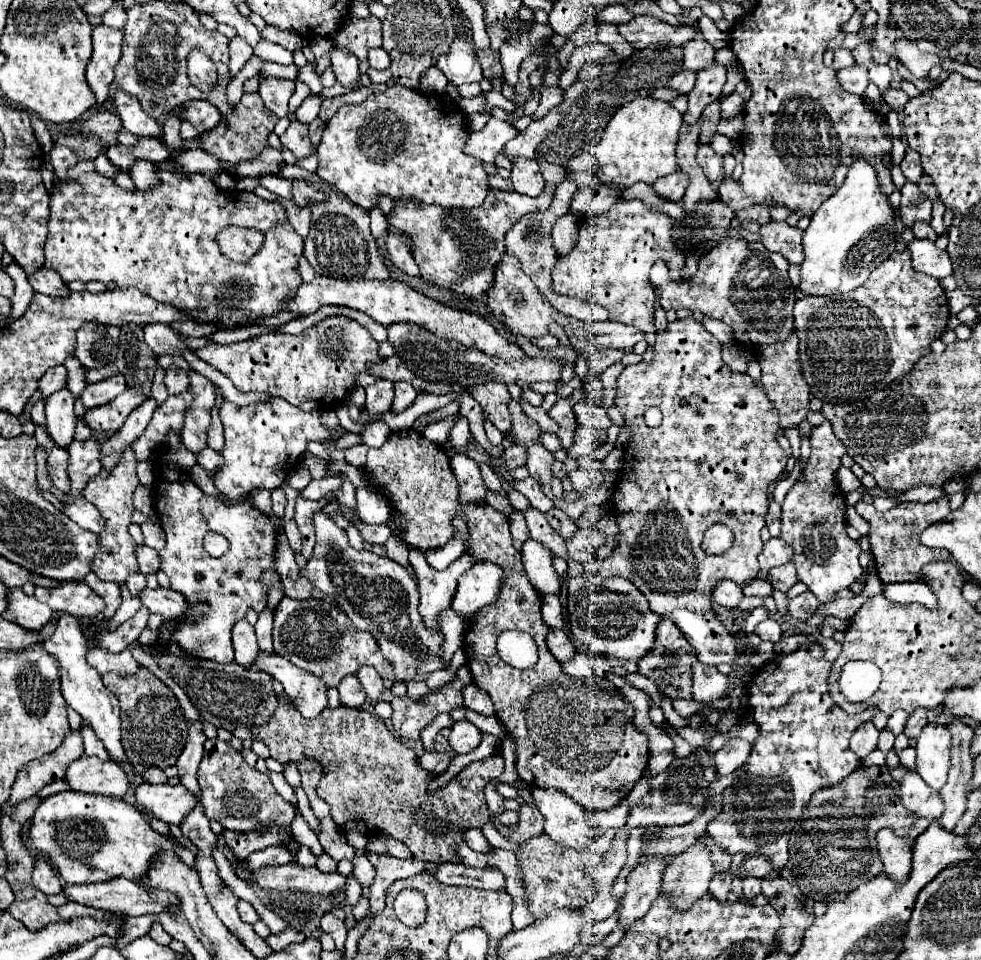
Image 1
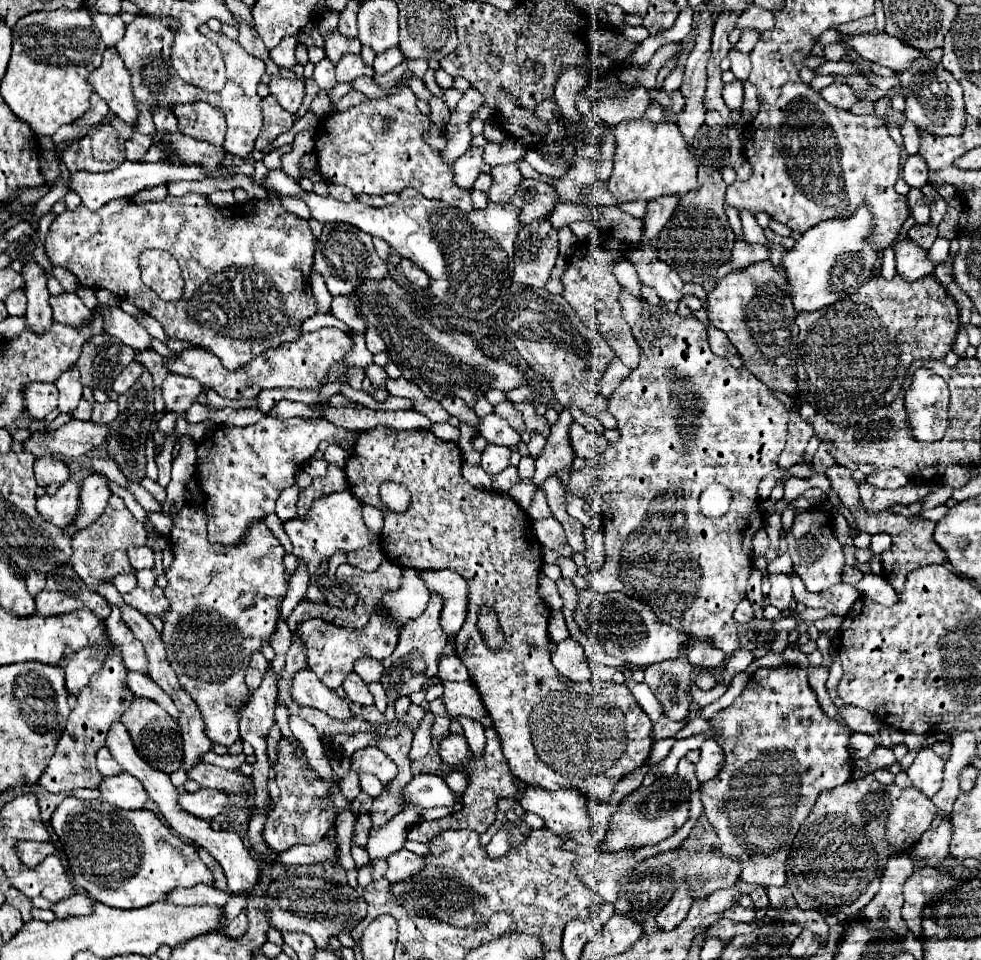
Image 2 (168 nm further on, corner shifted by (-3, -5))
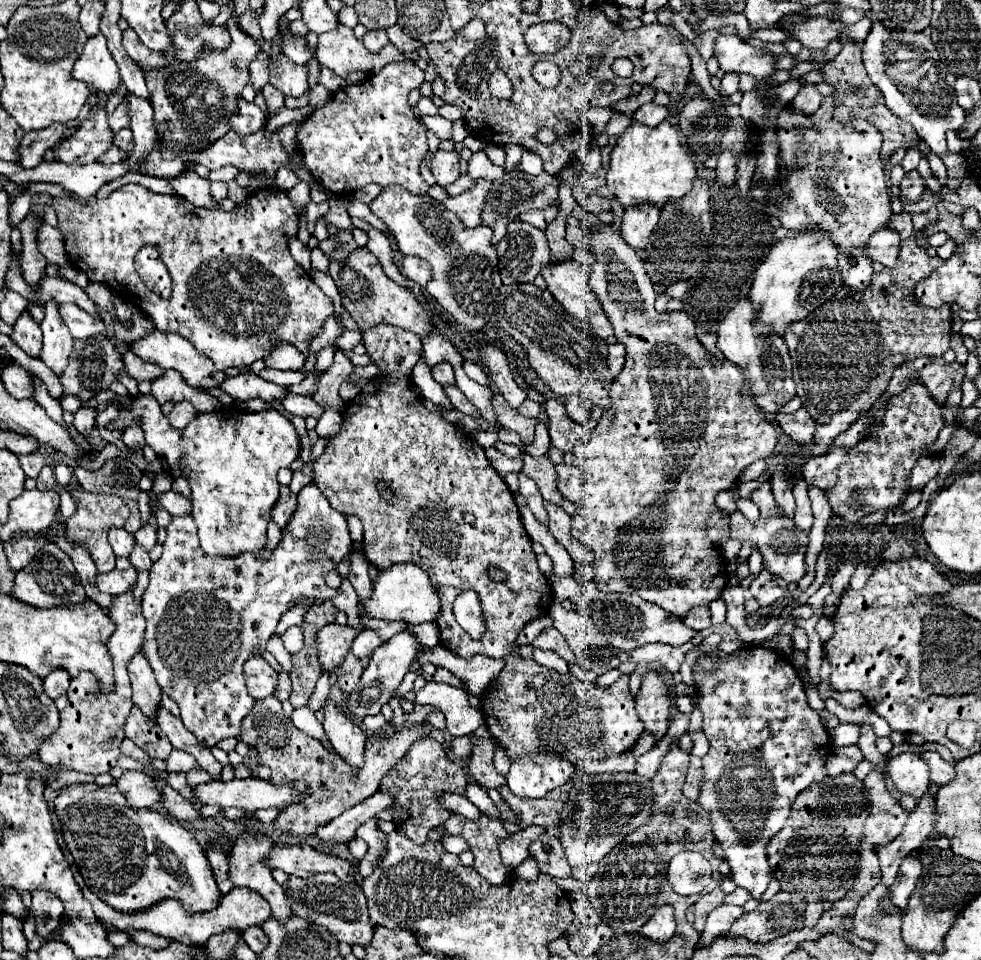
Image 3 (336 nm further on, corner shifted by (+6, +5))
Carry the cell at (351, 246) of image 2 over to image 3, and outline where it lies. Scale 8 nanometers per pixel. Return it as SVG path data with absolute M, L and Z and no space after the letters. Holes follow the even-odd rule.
M338 230L338 232L332 232L328 236L328 240L320 242L320 250L324 250L330 256L330 260L338 260L338 258L344 258L346 254L354 252L356 242L352 238L352 232Z

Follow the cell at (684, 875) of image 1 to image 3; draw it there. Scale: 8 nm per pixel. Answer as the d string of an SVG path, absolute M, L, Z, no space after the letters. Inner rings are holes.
M662 906L638 932L652 940L652 942L668 942L674 936L676 930L676 922L674 922L674 910L672 906Z

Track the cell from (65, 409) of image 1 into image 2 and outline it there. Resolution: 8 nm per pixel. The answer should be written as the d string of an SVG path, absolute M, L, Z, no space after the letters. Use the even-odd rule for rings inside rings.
M77 368L61 374L61 378L55 382L57 390L59 390L59 406L57 410L61 414L73 414L73 410L77 408L79 400L81 400L81 382L79 382L79 374Z

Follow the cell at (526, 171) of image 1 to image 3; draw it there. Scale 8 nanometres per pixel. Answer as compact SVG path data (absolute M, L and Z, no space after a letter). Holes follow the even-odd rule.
M508 172L500 180L494 180L486 198L486 204L480 212L480 224L492 228L492 244L498 244L504 238L506 226L522 212L532 208L548 208L558 204L558 180L554 176L548 176L546 172L538 176L530 176L524 172Z

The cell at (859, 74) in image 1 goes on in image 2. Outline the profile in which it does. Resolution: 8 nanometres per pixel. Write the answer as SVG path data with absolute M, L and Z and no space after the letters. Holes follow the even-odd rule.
M835 82L831 86L825 86L821 90L821 94L831 106L837 106L841 110L849 110L855 102L859 102L859 98L855 96L855 90L843 82Z

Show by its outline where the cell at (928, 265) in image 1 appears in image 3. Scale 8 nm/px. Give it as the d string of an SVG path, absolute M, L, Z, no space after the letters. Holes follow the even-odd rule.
M880 228L866 242L864 256L870 258L872 262L880 262L882 266L894 268L898 248L900 248L900 236L896 236L896 232L892 232L890 228Z

